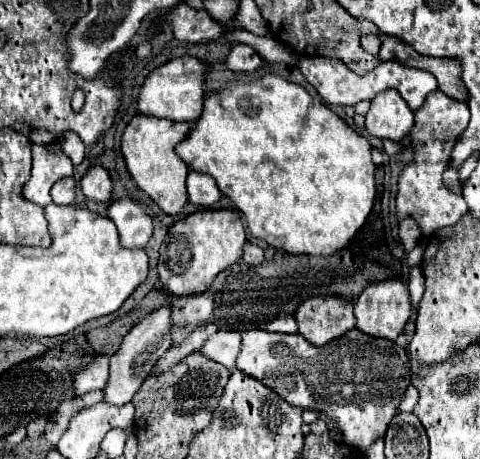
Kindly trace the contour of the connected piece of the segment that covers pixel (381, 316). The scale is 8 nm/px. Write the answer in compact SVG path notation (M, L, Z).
M404 276L368 284L354 302L354 314L358 320L356 328L360 332L378 336L378 338L386 338L386 340L396 340L410 318L410 292L408 292Z

